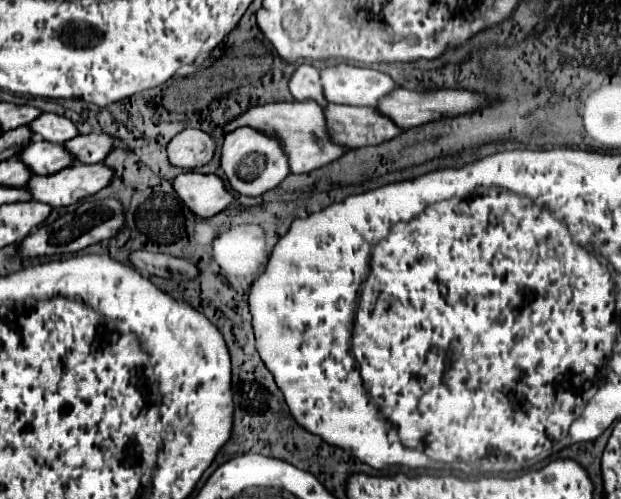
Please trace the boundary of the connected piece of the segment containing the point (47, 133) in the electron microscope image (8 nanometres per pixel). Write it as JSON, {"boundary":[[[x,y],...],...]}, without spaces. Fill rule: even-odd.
{"boundary":[[[42,113],[28,127],[32,129],[34,135],[42,135],[42,139],[50,143],[64,143],[78,135],[76,125],[70,119],[62,115],[54,115],[54,113]]]}

